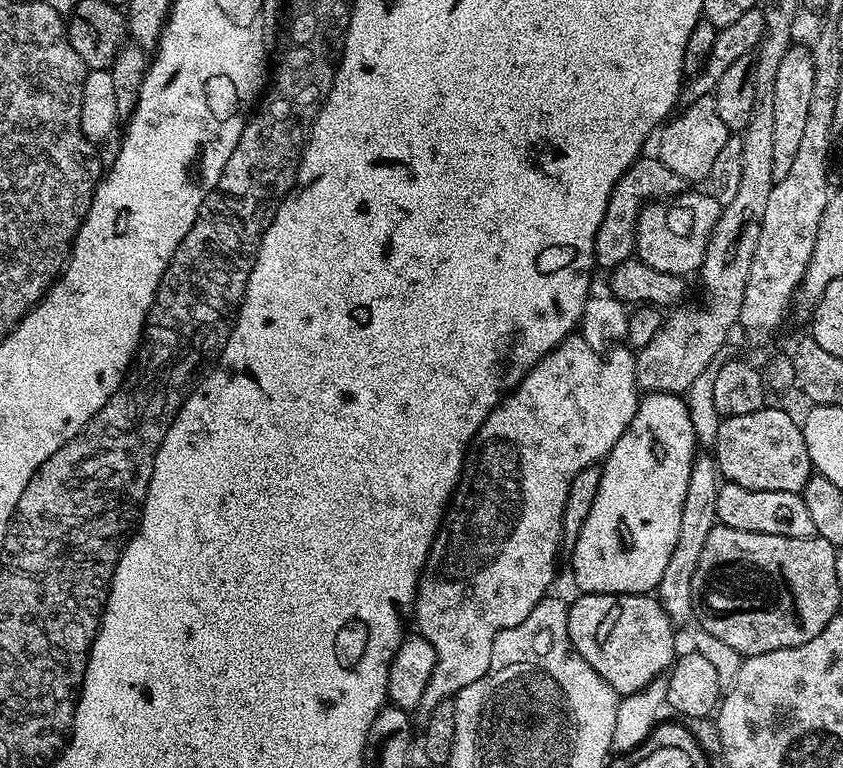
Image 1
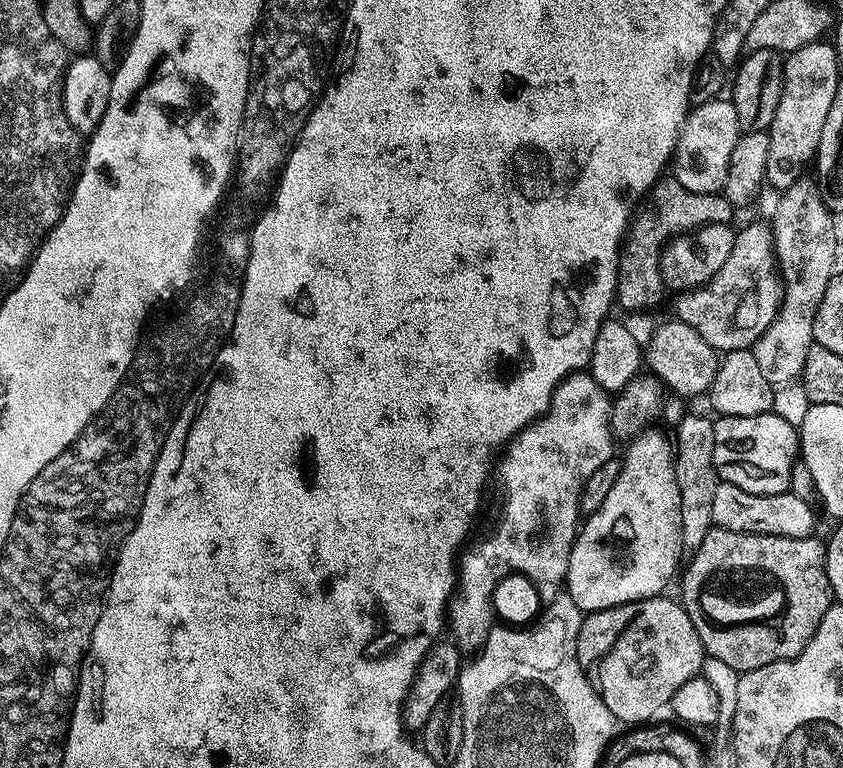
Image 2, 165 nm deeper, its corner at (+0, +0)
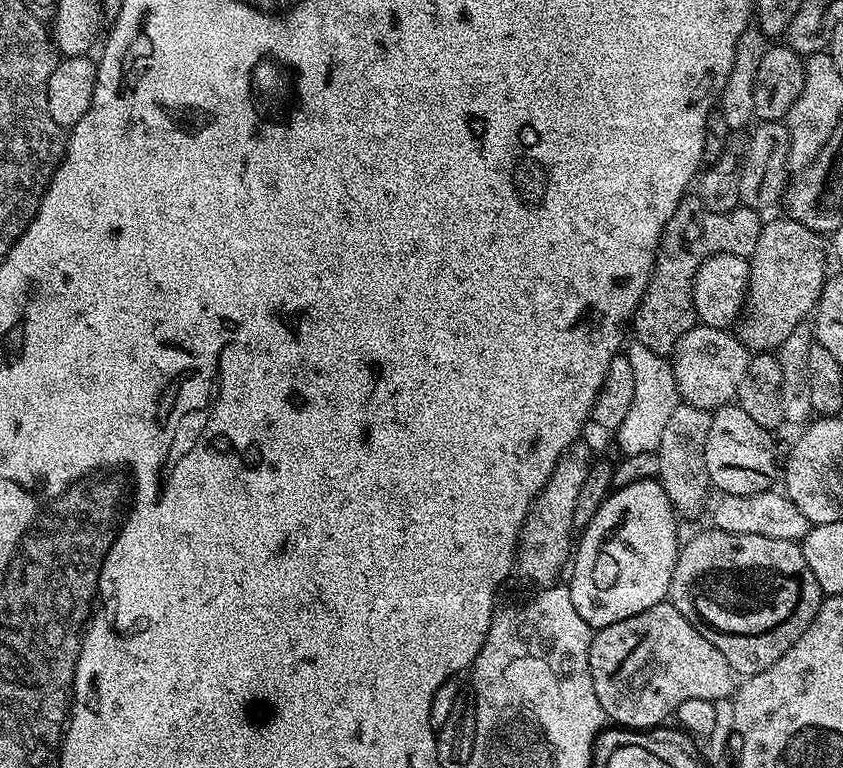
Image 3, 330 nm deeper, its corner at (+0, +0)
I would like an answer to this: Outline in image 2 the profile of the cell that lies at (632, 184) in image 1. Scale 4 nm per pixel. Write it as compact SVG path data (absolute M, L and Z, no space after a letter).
M675 178L657 180L650 193L651 200L652 208L646 209L644 213L641 211L633 219L620 249L616 304L624 307L625 313L651 313L663 302L666 289L660 269L660 256L671 241L695 233L705 224L729 223L734 215L732 203L722 194L694 194L694 190L686 190L686 186L682 186L682 182Z

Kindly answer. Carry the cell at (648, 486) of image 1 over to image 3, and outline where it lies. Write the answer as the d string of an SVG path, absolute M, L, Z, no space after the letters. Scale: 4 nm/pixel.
M659 479L630 482L630 486L622 486L608 493L594 518L579 533L574 559L570 564L572 580L567 581L574 610L582 614L592 629L599 630L614 622L622 622L622 618L634 618L634 614L642 614L642 610L650 610L650 606L665 603L678 551L676 520L678 513Z

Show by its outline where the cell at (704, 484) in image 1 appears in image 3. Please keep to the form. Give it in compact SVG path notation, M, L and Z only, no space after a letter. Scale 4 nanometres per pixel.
M680 402L662 431L660 444L660 484L666 490L672 507L681 517L692 516L704 504L710 493L704 443L710 434L711 415L700 408Z

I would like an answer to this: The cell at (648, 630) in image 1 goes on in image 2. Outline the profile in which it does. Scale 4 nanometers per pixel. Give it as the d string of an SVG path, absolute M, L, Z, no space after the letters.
M667 595L651 596L648 600L635 600L619 604L606 610L587 613L580 621L576 653L578 662L588 673L588 679L596 685L602 702L614 714L617 721L628 726L640 726L655 714L659 708L667 709L672 703L678 686L686 686L690 678L701 675L706 653L679 599L667 600Z

